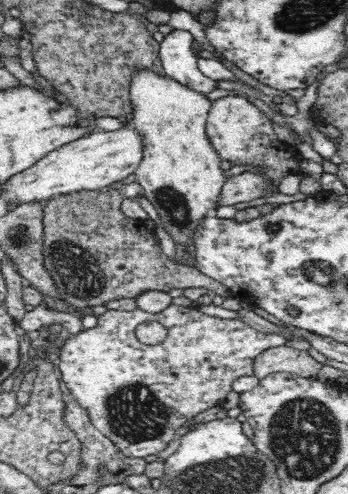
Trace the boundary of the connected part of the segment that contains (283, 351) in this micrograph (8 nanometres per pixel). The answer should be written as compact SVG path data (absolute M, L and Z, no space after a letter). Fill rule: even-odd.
M282 345L260 353L260 356L255 358L253 374L260 380L277 372L294 373L299 377L315 379L321 368L322 365L314 361L308 352L296 351L292 347Z

